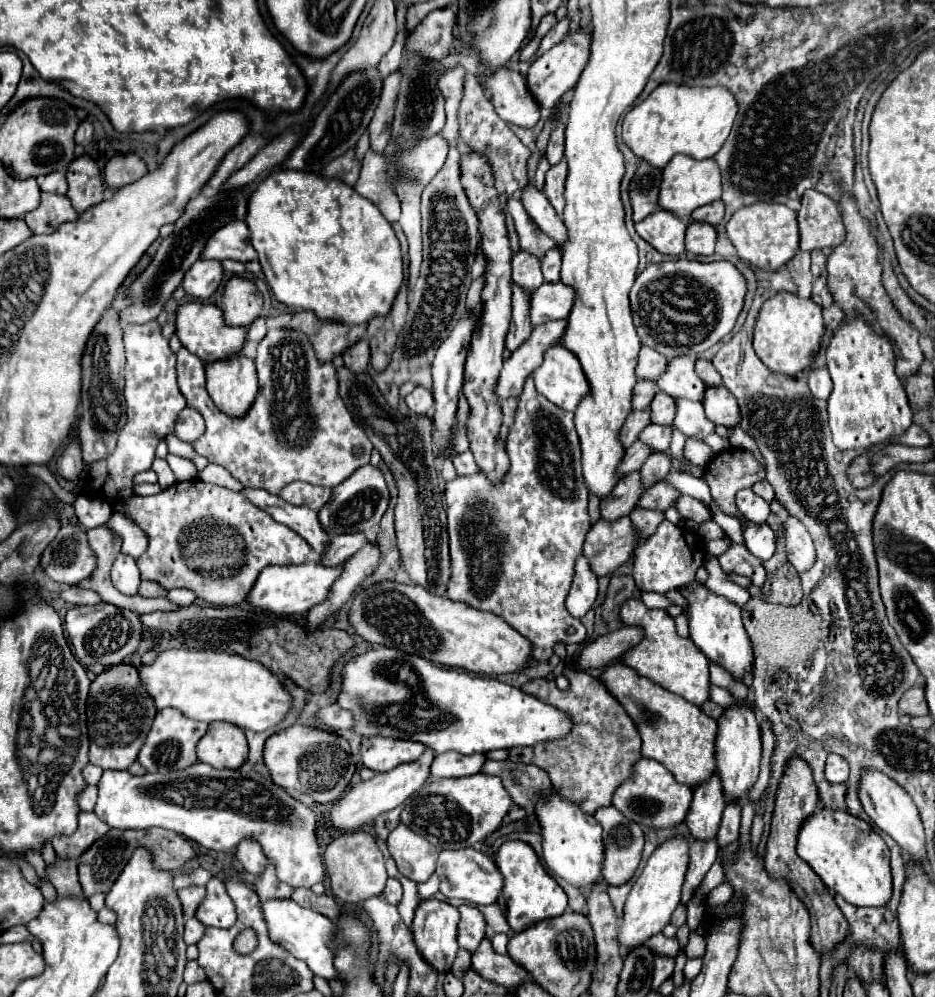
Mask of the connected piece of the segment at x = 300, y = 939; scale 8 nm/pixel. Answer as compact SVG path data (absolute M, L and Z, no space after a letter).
M265 901L261 903L263 907L263 913L265 913L265 921L267 921L267 927L269 927L269 937L285 947L293 957L301 959L307 963L307 967L317 975L317 977L323 977L327 981L331 979L341 979L335 965L333 965L333 957L335 957L335 951L329 947L329 943L337 937L337 925L333 921L329 921L325 915L317 913L317 911L311 911L311 909L305 909L305 907L299 907L295 901Z

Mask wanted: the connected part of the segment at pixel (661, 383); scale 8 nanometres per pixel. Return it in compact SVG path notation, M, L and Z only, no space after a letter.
M681 355L669 361L667 371L657 379L657 387L673 397L685 397L691 401L703 401L707 385L695 373L695 361L689 355Z

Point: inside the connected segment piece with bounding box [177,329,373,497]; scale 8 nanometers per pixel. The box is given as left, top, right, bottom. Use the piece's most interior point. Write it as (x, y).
(255, 449)

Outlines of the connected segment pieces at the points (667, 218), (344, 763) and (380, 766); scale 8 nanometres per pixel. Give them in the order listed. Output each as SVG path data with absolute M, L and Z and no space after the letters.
M659 209L659 211L651 213L643 221L635 223L635 229L659 253L681 255L685 251L683 237L685 237L687 225L669 211Z
M303 725L287 727L269 737L265 743L265 765L275 785L281 785L289 793L307 795L317 803L337 801L337 797L341 797L341 793L349 787L355 773L355 759L347 739Z
M369 737L369 739L363 739L363 743L361 743L361 759L363 759L365 767L369 767L377 773L395 769L401 763L417 761L423 751L425 751L425 745L417 745L415 741L397 741L393 737Z

